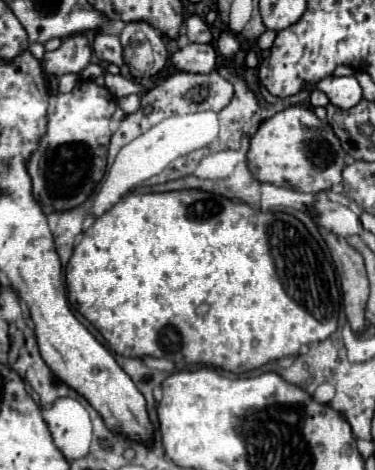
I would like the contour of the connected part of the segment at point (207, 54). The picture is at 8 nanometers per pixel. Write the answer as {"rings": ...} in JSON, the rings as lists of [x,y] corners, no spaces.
{"rings":[[[188,43],[184,49],[178,49],[170,61],[176,69],[188,73],[206,73],[216,67],[216,51],[212,45]]]}

